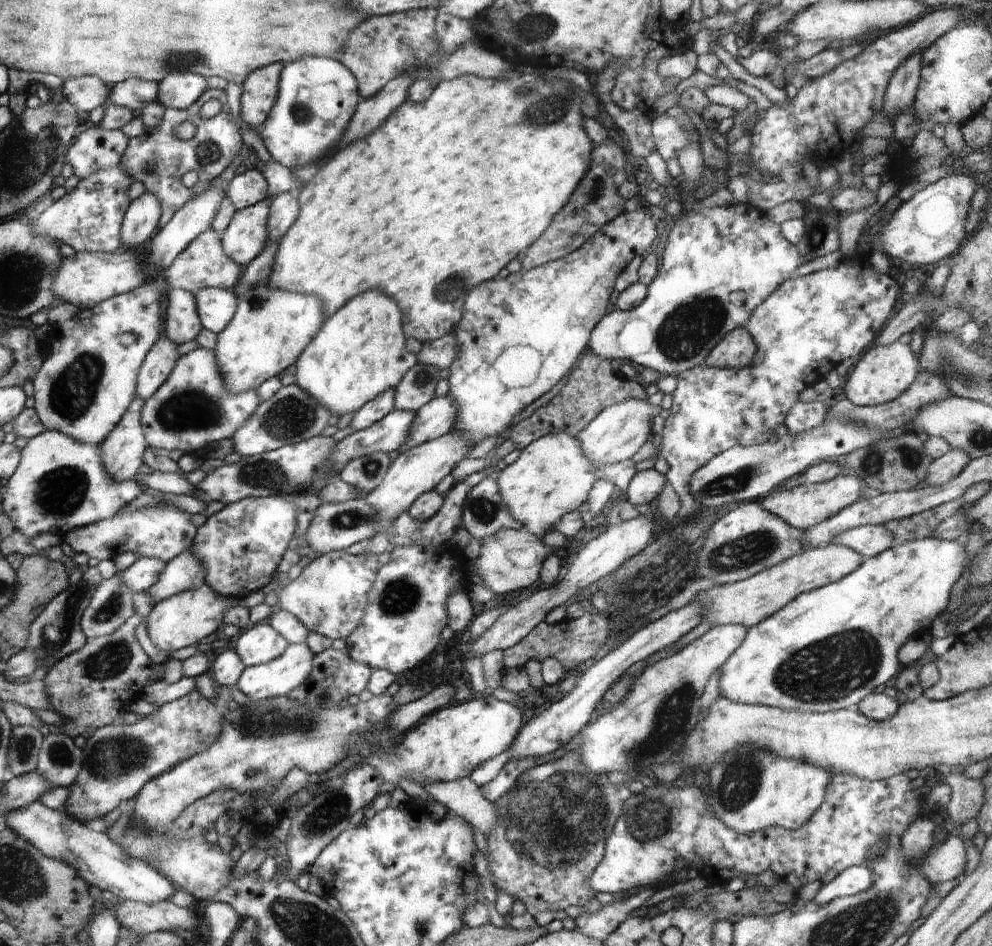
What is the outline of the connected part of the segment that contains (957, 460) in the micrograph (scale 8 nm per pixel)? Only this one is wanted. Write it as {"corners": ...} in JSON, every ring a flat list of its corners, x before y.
{"corners":[[950,449,944,456,933,459,929,464,926,484,928,487,938,487,956,478,970,462,967,452,960,449]]}

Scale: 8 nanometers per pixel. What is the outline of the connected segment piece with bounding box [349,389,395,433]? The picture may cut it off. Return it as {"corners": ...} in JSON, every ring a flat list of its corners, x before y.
{"corners":[[395,389,385,390,372,401,367,402,361,409,354,414,349,427,352,433,370,428,379,420,382,420,389,412,394,409]]}

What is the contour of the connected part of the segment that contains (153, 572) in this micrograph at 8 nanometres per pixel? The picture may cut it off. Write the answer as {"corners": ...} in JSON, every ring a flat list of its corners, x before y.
{"corners":[[154,557,139,558,121,574,121,581,135,593,146,593,155,584,166,563]]}

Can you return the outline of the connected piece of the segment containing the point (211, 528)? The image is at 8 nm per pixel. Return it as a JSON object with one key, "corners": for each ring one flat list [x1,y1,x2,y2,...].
{"corners":[[278,494,267,497,246,497,227,504,222,510,208,517,197,528,191,552,201,562,205,582,211,590,222,596,244,598,250,592,262,590,283,568,284,554,288,542,297,532,298,505,288,495]]}

